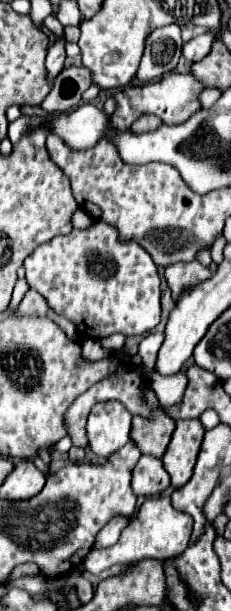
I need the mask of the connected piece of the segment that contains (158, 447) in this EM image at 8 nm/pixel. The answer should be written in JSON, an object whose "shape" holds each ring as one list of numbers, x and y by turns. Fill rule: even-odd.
{"shape":[[159,409,153,413,155,417,151,421,143,417,133,417,133,427,129,433,129,439,137,443,139,451,153,457,163,457,171,435,175,431,175,421,167,415,163,415]]}

